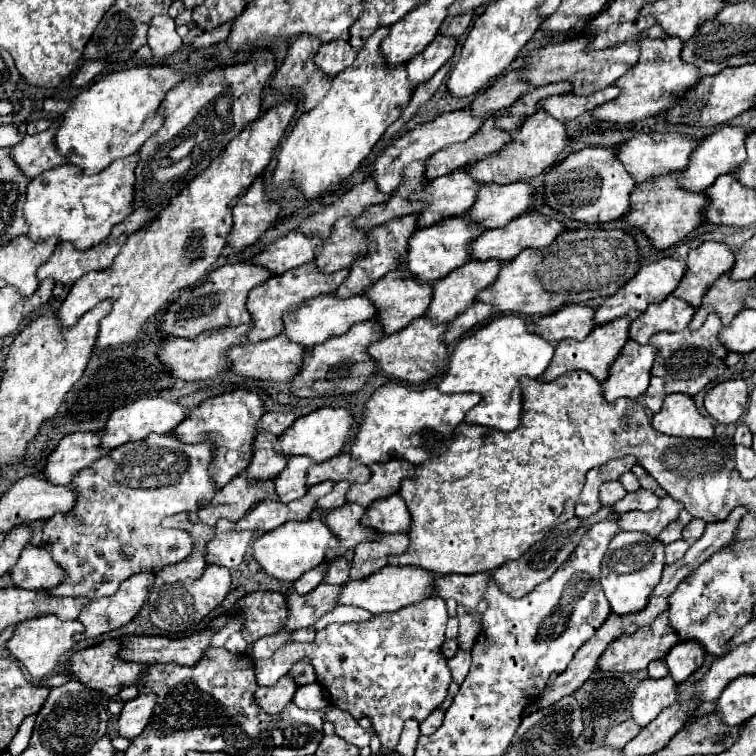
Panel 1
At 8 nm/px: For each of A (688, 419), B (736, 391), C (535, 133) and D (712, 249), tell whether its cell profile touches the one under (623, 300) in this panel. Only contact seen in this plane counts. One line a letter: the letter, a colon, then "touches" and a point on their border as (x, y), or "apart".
A: apart
B: apart
C: apart
D: touches (681, 277)

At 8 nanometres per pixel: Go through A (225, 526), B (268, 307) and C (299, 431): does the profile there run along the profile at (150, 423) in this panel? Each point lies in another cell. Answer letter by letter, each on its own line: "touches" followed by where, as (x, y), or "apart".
A: apart
B: apart
C: apart

